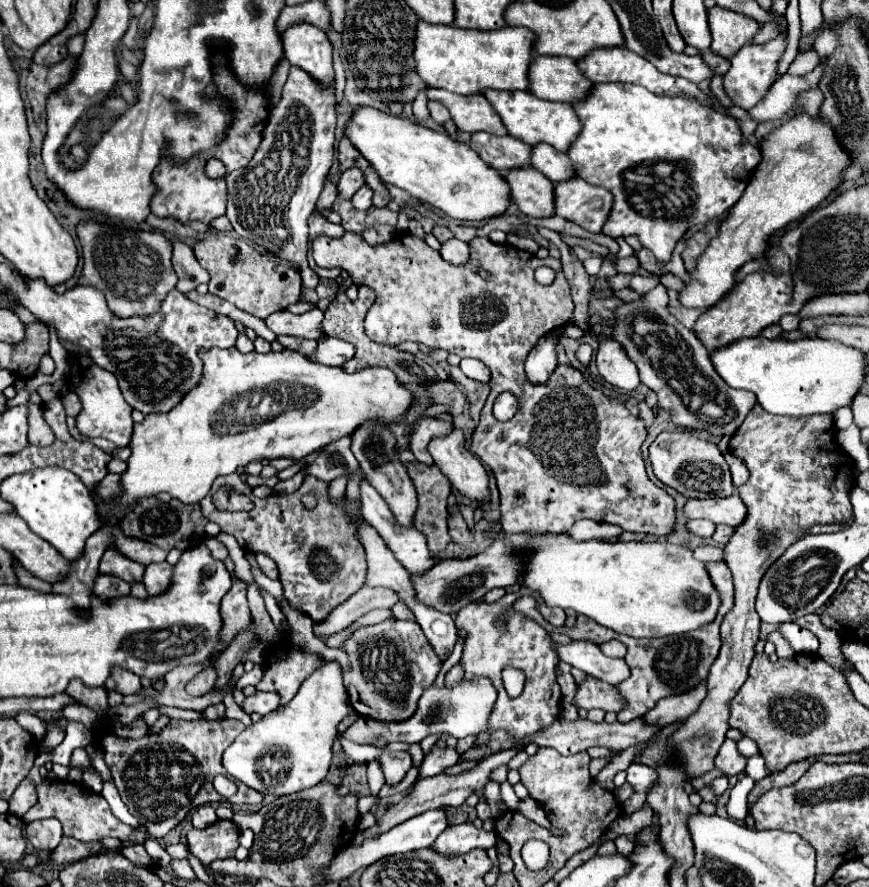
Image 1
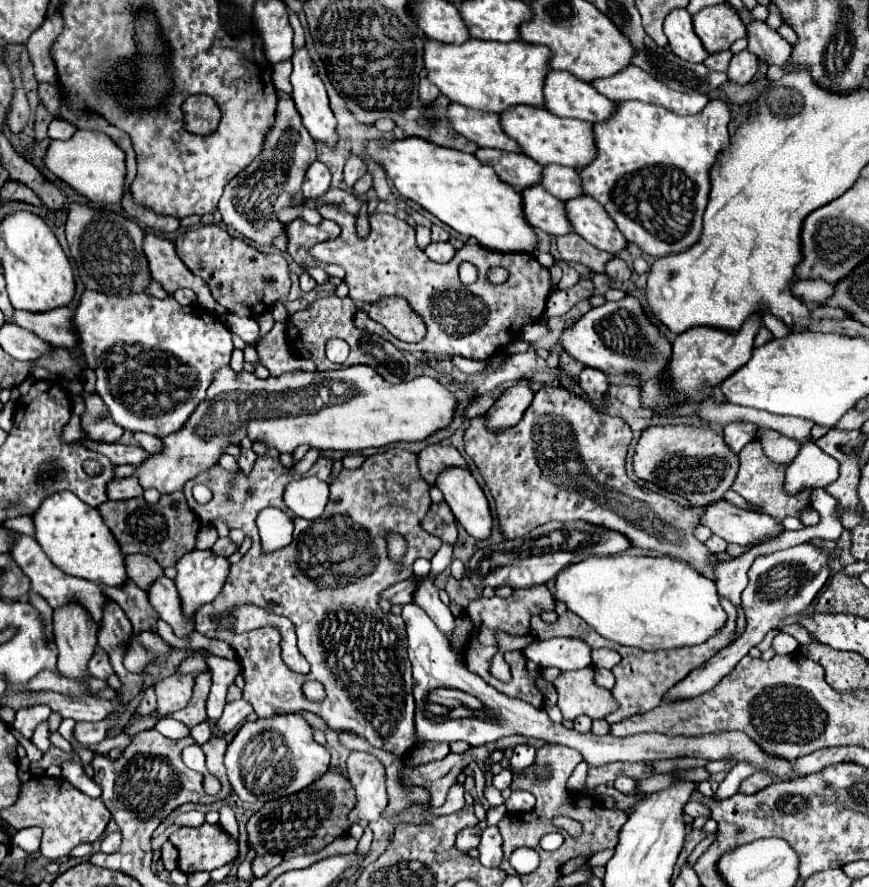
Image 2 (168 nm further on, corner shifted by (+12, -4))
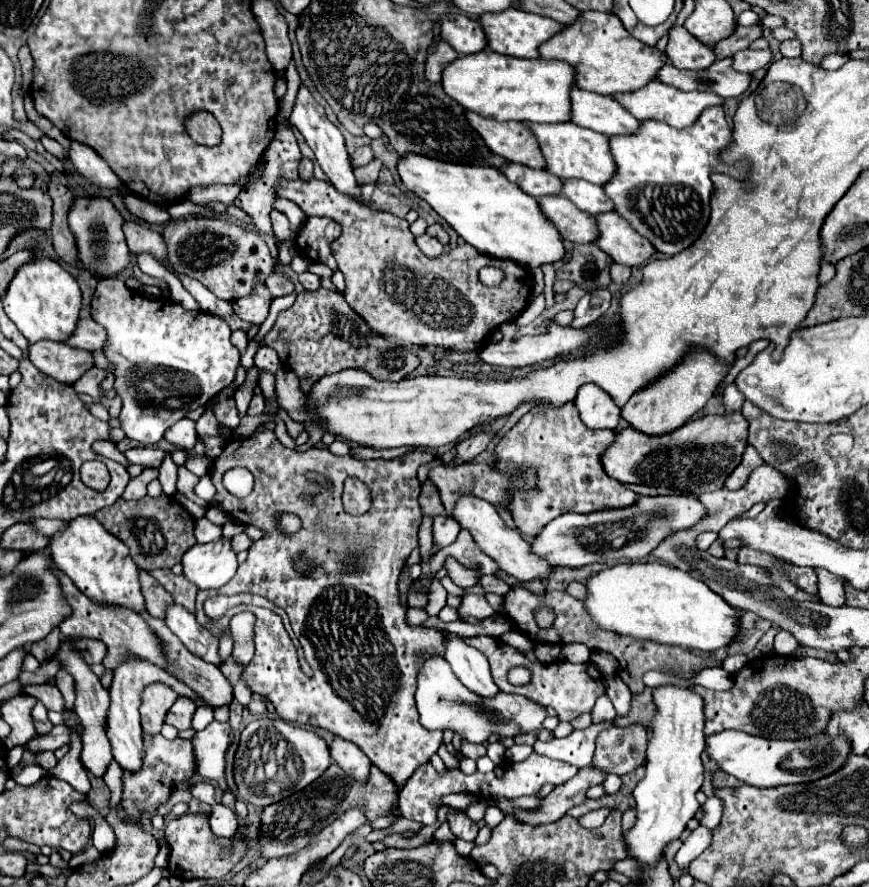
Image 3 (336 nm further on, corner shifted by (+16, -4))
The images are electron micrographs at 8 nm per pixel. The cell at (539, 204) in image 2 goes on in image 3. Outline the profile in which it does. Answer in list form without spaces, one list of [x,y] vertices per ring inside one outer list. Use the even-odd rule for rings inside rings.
[[[546,196],[538,200],[542,212],[548,216],[548,220],[558,228],[564,240],[570,242],[596,242],[598,238],[598,226],[596,218],[588,212],[578,210],[568,198],[564,196]]]

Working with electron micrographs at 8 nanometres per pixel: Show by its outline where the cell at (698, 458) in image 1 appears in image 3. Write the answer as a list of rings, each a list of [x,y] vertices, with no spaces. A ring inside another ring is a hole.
[[[742,412],[704,416],[664,436],[646,436],[638,430],[624,428],[616,432],[616,440],[604,450],[602,466],[608,476],[614,476],[622,484],[666,486],[680,494],[700,496],[724,486],[726,478],[742,460],[748,446],[746,438],[748,420],[744,420]]]

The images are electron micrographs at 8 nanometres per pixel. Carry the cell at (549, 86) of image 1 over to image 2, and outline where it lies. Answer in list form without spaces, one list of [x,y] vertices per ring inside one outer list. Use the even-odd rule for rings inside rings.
[[[550,70],[544,80],[544,106],[556,116],[578,118],[586,122],[608,120],[614,112],[614,102],[598,94],[584,80],[576,80],[570,72]]]

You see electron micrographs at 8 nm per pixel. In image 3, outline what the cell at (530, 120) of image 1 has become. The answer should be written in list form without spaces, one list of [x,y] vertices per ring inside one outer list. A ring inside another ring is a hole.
[[[526,122],[526,124],[536,134],[540,148],[542,148],[542,154],[544,154],[546,164],[548,164],[548,172],[552,172],[554,176],[558,176],[558,178],[582,178],[582,180],[598,184],[598,186],[604,186],[606,180],[612,180],[612,176],[616,172],[616,162],[614,162],[612,152],[610,152],[610,138],[608,136],[592,132],[588,128],[582,128],[582,126],[576,126],[574,122],[564,122],[564,124],[530,124],[530,122]]]

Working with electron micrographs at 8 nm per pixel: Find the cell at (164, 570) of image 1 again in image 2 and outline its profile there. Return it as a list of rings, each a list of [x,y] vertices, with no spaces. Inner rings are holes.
[[[160,576],[160,580],[150,584],[150,588],[148,588],[148,602],[158,612],[158,616],[172,626],[176,636],[186,636],[188,632],[194,630],[192,622],[188,622],[188,624],[184,622],[186,618],[182,616],[178,590],[176,590],[176,586],[174,586],[174,582],[170,578]]]

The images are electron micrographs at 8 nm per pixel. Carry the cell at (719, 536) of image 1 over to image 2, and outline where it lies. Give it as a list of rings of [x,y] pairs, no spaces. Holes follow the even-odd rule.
[[[710,536],[706,542],[706,548],[712,552],[712,554],[724,554],[726,552],[726,546],[728,546],[728,542],[726,540],[720,540],[720,536]]]

